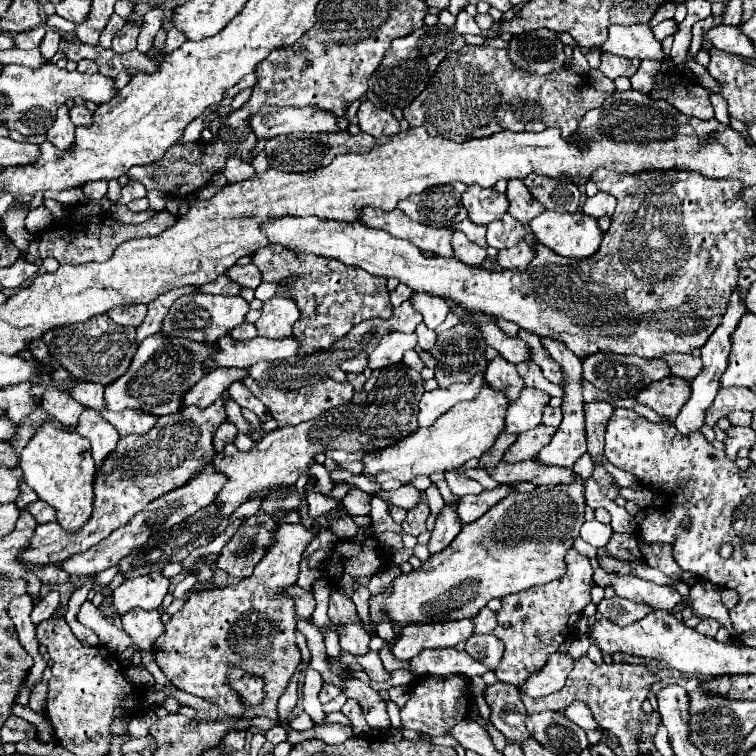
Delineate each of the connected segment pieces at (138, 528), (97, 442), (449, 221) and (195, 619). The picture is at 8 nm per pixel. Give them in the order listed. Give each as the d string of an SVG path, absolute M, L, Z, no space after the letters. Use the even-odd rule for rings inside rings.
M207 463L201 469L201 473L197 473L191 481L187 481L185 485L169 491L169 495L163 495L161 499L155 499L153 503L149 503L149 507L145 507L143 511L139 511L125 527L119 527L117 531L113 531L113 535L109 535L107 539L103 539L101 543L97 543L89 551L77 553L77 555L61 561L59 567L73 577L73 575L95 575L95 573L99 573L99 571L103 571L107 567L117 565L133 549L139 549L141 545L145 545L151 535L155 535L155 533L159 533L163 529L169 529L169 527L181 523L181 521L185 521L189 515L193 515L201 507L213 503L225 483L227 483L227 475L219 473L213 463Z
M93 407L83 409L79 423L75 425L75 431L79 435L85 435L91 441L91 451L93 451L93 459L95 459L97 467L101 465L105 455L109 455L113 451L113 447L119 441L119 433L115 431L115 427L111 427L101 417L101 413Z
M451 185L429 187L419 195L399 201L397 209L417 223L445 229L453 229L467 217L467 211L461 203L461 193L457 193Z
M337 505L331 513L313 519L311 529L303 523L279 525L273 533L273 543L265 547L263 559L255 565L251 577L231 587L193 593L185 607L171 617L165 625L165 633L153 645L153 657L171 685L219 705L231 717L279 719L277 701L301 663L301 651L295 643L297 621L293 601L279 597L279 591L297 583L301 555L313 537L319 531L329 529L335 517L343 515L347 515L347 509ZM231 667L241 667L263 679L265 699L259 705L247 707L227 681L219 681L219 675Z

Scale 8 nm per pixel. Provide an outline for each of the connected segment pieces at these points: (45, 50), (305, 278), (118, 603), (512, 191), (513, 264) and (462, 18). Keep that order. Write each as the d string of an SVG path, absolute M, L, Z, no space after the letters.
M49 29L47 35L45 35L43 41L41 41L41 47L39 47L45 59L51 59L51 57L57 53L57 49L59 49L59 41L61 41L61 35L59 35L55 29Z
M263 247L255 253L257 259L253 263L259 267L263 281L281 281L291 275L299 275L297 283L279 287L279 295L289 287L289 297L295 299L301 319L293 327L293 335L297 335L301 347L299 355L327 349L333 341L347 335L353 325L373 319L373 317L389 317L393 311L387 291L387 279L377 279L359 267L345 267L345 263L337 259L325 259L319 255L297 255L295 251L285 251L285 247Z
M159 571L125 579L115 591L111 607L117 615L125 615L125 611L141 607L145 611L157 609L163 601L163 597L169 591L169 579L163 577Z
M513 179L507 185L507 199L509 199L509 209L507 213L513 215L515 219L519 219L521 223L529 223L535 215L539 215L541 211L545 211L545 207L533 199L533 195L527 191L527 187L523 185L521 179Z
M519 243L511 249L501 249L497 253L495 261L501 269L513 269L513 271L523 273L529 267L529 263L533 261L533 249L527 243Z
M461 11L459 15L457 15L457 21L455 21L455 31L459 33L459 35L481 35L481 29L477 27L477 23L475 23L475 19L471 17L471 15L467 15L465 11Z

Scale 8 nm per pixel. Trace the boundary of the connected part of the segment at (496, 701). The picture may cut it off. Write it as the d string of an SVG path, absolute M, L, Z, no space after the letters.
M497 681L485 689L485 701L491 707L489 721L505 735L507 741L519 745L525 741L525 737L529 737L529 731L525 729L527 711L517 687Z

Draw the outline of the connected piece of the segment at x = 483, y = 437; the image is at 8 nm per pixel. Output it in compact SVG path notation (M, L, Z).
M485 385L485 389L481 389L481 395L477 395L477 399L457 403L457 407L441 415L431 427L417 429L403 441L385 447L377 453L367 453L363 457L363 467L365 467L363 475L369 475L379 485L389 479L397 479L401 481L401 485L407 485L419 475L433 475L461 467L465 461L481 457L481 453L485 453L495 443L503 427L505 407L509 407L505 393L493 391L489 385Z

